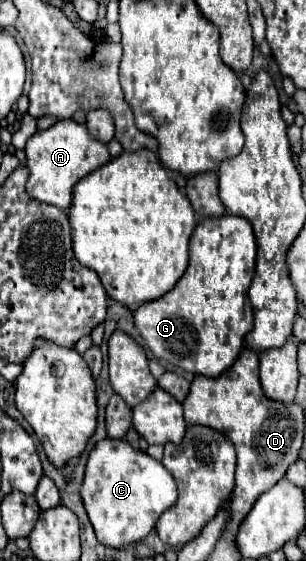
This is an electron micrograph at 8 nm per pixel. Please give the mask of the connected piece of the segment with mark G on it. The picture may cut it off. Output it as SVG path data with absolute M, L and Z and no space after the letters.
M209 217L195 227L191 237L189 267L179 279L179 283L163 297L139 305L139 309L133 313L137 331L147 341L151 353L157 359L169 361L179 369L205 377L219 377L223 371L227 371L227 367L231 367L231 363L235 363L245 345L245 335L253 327L253 312L247 299L247 291L255 273L255 253L255 235L251 223L243 217Z

